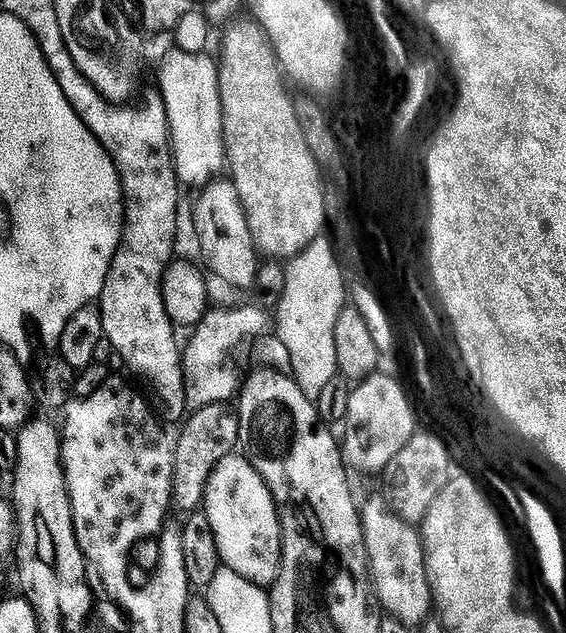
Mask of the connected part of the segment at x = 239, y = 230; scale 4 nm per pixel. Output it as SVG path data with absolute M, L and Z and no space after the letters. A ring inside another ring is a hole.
M213 181L200 192L197 208L193 211L193 227L201 246L204 266L214 271L223 282L237 291L249 291L257 283L257 242L247 225L245 210L235 185L231 181Z

